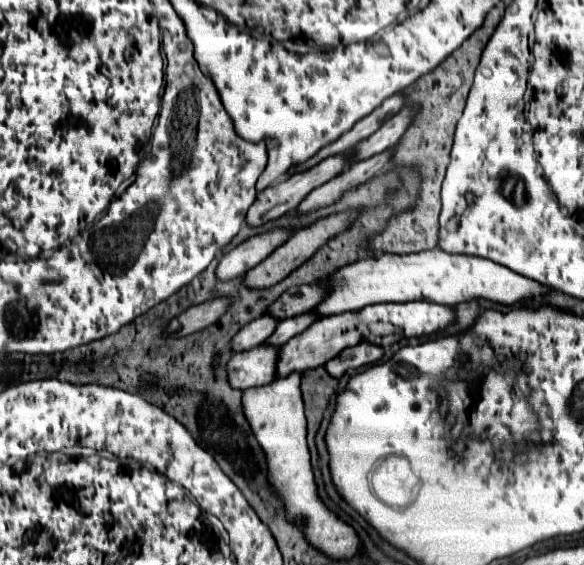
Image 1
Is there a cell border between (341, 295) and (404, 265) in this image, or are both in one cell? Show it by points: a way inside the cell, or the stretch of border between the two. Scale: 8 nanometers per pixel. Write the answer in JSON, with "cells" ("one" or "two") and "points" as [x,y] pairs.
{"cells":"one","points":[[375,293]]}

